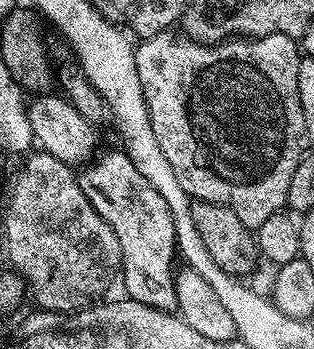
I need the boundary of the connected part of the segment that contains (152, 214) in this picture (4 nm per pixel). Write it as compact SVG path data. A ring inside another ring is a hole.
M118 149L118 151L109 151L106 155L104 155L104 153L98 154L96 158L84 164L84 166L80 168L77 180L79 181L79 189L83 189L83 193L87 197L87 201L91 201L91 205L95 209L95 213L99 213L99 217L103 217L103 221L107 221L107 225L111 225L111 229L115 229L115 237L119 237L119 249L121 250L121 270L119 275L122 280L125 278L124 294L128 296L128 298L139 301L148 307L154 307L160 311L176 312L177 298L175 297L175 266L173 267L173 259L175 261L178 258L178 250L175 235L175 224L172 221L171 209L167 207L167 202L163 201L163 197L155 191L154 186L147 181L146 177L143 177L142 174L135 169L135 165L133 165L129 160L125 151L121 149Z

